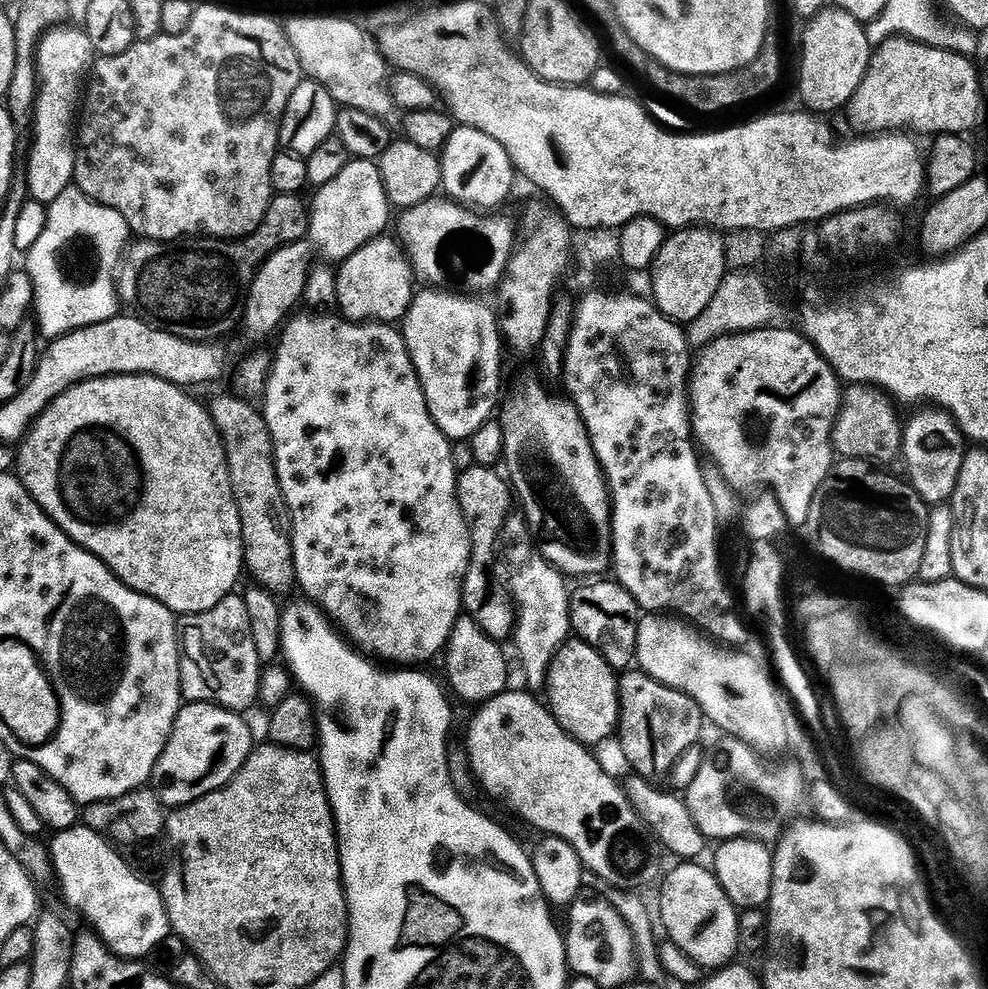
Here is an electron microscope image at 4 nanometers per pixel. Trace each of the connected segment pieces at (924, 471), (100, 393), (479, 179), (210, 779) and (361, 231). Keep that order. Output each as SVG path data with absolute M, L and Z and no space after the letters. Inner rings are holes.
M936 408L925 410L928 411L918 413L903 427L900 452L908 468L908 482L915 492L928 506L945 505L951 501L957 486L961 464L966 455L962 450L966 440L953 418L946 412Z
M116 375L84 380L66 389L32 421L31 427L20 440L18 451L14 456L14 468L18 473L18 479L27 488L36 505L56 523L63 521L62 514L68 514L69 520L77 525L70 530L73 544L85 548L90 554L98 557L128 588L133 588L143 596L162 602L162 606L166 606L173 614L179 614L181 617L197 616L199 612L218 606L222 598L233 595L237 591L236 583L239 582L240 572L242 576L244 568L244 539L240 525L240 511L236 505L224 441L209 416L209 409L204 404L200 405L191 400L187 394L189 393L183 387L154 376ZM96 488L104 488L104 500L96 501ZM120 525L124 528L132 528L132 536L136 536L136 528L140 528L144 536L152 536L152 532L160 532L160 540L116 540L116 532L120 532Z
M458 126L440 152L443 191L457 203L474 210L496 210L510 194L516 171L504 147L480 130Z
M190 702L181 707L179 714L176 715L171 735L175 740L180 740L180 744L172 748L172 756L176 756L176 764L164 764L160 758L152 771L150 782L164 806L165 804L178 808L187 806L227 785L224 781L224 772L220 772L216 764L208 764L208 756L204 756L204 752L208 752L208 748L216 744L216 736L226 736L231 742L235 742L234 747L239 753L247 753L250 748L247 744L250 728L242 720L244 719L239 713L210 702ZM188 728L192 728L192 744L184 744L184 736L188 736ZM200 736L204 736L204 740L200 740ZM196 740L200 740L201 744L196 744ZM188 752L192 752L192 756L188 756Z
M351 159L335 178L316 191L313 204L310 204L307 240L325 261L338 264L359 250L369 241L381 237L390 220L392 205L385 192L379 165L373 160Z

